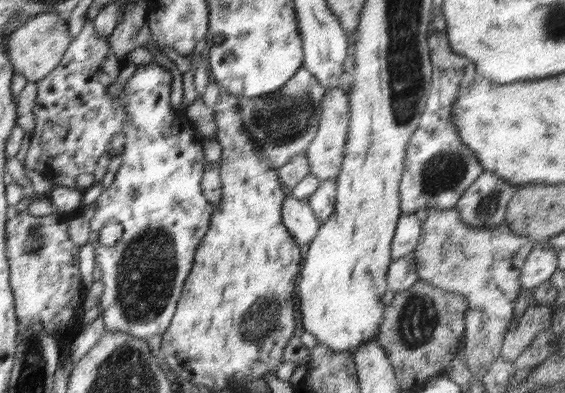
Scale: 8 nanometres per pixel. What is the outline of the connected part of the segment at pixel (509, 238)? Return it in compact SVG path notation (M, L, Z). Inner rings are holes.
M455 208L427 209L427 219L413 251L417 273L421 280L467 298L463 348L473 375L500 357L521 291L521 268L534 244L527 236L513 233L505 221L497 227L471 227L461 221Z

